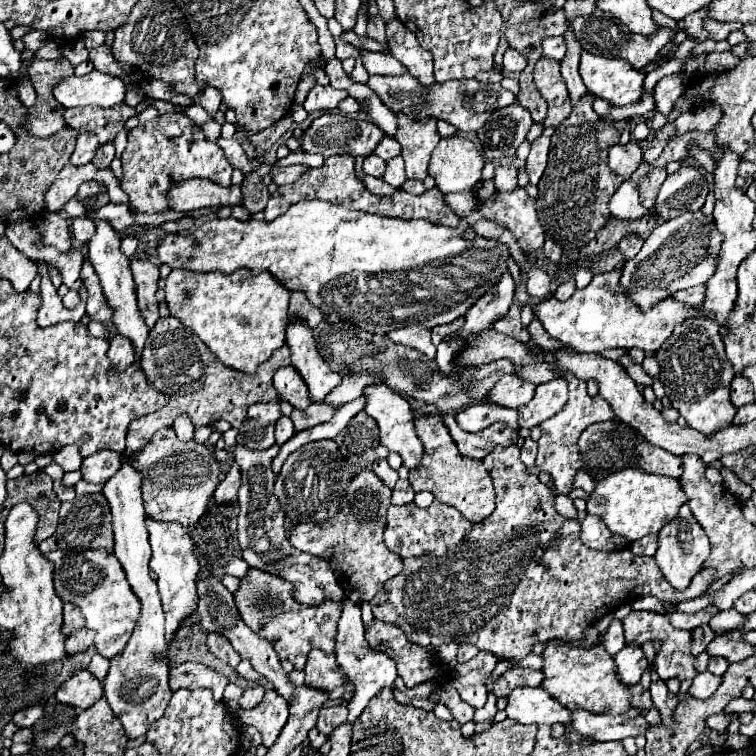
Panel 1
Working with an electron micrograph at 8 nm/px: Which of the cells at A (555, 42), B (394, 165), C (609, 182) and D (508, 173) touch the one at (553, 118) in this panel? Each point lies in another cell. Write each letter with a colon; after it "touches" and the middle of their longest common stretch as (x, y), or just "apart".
A: touches (550, 58)
B: apart
C: touches (566, 117)
D: apart

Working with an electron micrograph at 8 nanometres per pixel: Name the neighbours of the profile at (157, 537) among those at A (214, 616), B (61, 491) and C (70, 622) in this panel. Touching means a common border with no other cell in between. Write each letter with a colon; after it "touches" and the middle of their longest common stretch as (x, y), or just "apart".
A: touches (196, 591)
B: apart
C: apart

